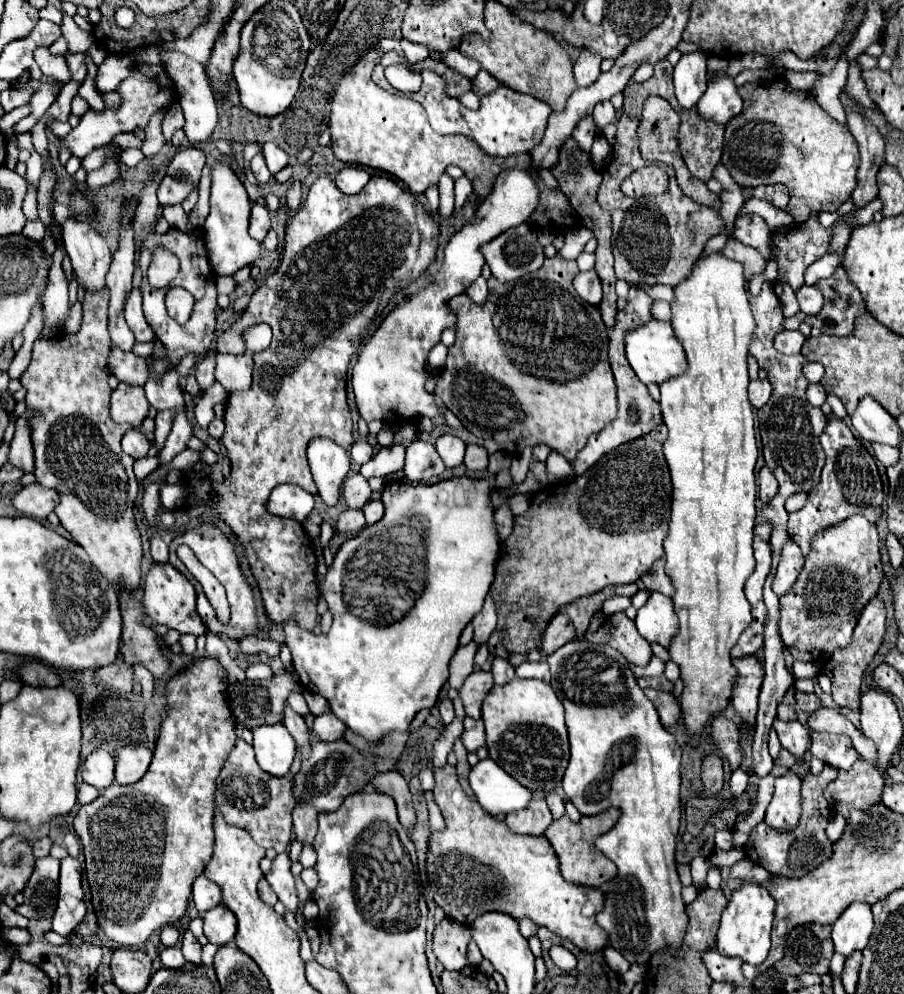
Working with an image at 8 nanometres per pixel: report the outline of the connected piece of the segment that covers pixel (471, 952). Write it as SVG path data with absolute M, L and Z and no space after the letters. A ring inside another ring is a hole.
M471 939L468 949L467 949L467 959L468 963L471 966L479 966L479 964L482 962L484 959L481 951L479 950L477 944L473 939Z

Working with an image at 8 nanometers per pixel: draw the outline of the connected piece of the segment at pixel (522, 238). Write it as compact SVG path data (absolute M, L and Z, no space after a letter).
M519 224L515 228L509 228L507 232L499 234L497 238L493 238L491 242L481 246L481 254L487 262L487 266L491 268L491 274L499 280L499 282L511 282L517 280L525 274L531 274L535 270L541 268L545 256L543 256L543 248L537 242L537 230L531 228L529 224Z

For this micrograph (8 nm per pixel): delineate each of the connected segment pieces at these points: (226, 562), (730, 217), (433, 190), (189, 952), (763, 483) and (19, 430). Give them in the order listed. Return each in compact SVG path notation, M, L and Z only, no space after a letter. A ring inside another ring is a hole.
M201 522L201 524L197 524L195 528L191 528L191 530L183 532L181 536L173 538L173 542L171 542L171 546L169 546L169 562L171 562L177 570L181 570L181 572L187 576L187 580L195 586L195 592L197 592L197 612L199 612L203 624L205 624L211 632L215 632L215 634L225 634L225 636L229 636L231 640L241 640L243 636L257 634L257 606L255 606L253 588L249 586L249 582L247 582L247 578L245 578L245 574L243 574L243 570L241 570L241 564L239 564L239 558L237 558L237 552L235 552L233 542L231 542L215 524L211 524L211 522ZM179 544L187 544L187 546L195 552L195 556L199 558L199 562L201 562L207 570L211 570L213 576L215 576L215 578L223 584L223 588L227 590L227 600L229 600L229 604L231 604L231 622L229 622L229 624L221 624L221 622L215 618L215 612L213 612L213 608L211 608L207 596L203 594L201 584L199 584L199 582L195 580L195 576L185 568L185 564L177 558L175 548L177 548Z
M719 164L719 168L715 168L713 178L721 184L721 209L723 220L725 220L724 233L731 233L735 218L741 207L743 206L743 186L739 186L731 174L727 172L727 168L723 164Z
M431 186L431 188L427 188L427 192L425 192L425 198L427 198L429 212L431 212L431 214L437 214L437 208L439 208L439 190L437 190L437 186Z
M189 930L183 934L181 950L183 950L183 956L185 956L187 962L201 966L201 944L197 942L197 938Z
M763 466L759 470L759 500L767 504L775 494L777 494L777 478L767 466Z
M25 412L15 424L15 438L11 442L9 464L23 470L25 474L31 474L33 472L33 446L31 446L27 418L29 418L29 412Z

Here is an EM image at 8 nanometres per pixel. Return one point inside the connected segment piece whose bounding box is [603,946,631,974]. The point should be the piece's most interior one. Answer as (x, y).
(617, 963)

